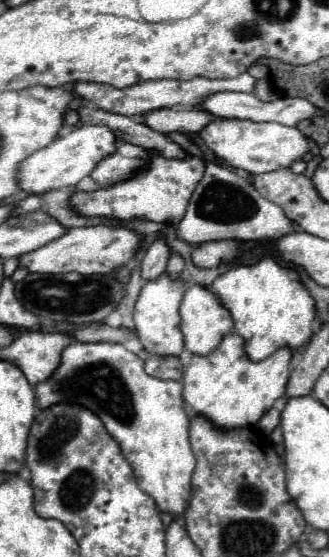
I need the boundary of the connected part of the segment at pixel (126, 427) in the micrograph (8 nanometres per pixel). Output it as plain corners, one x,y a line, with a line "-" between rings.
71,343
61,353
61,363
57,371
43,383
35,385
39,397
39,409
51,407
53,403
77,403
93,411
103,423
109,435
117,439
121,453
133,467
137,485
155,499
161,511
181,515
189,499
189,483
197,459
189,445
189,415
183,407
183,383
179,381
161,381
151,377
143,369
143,361
125,349
121,343

